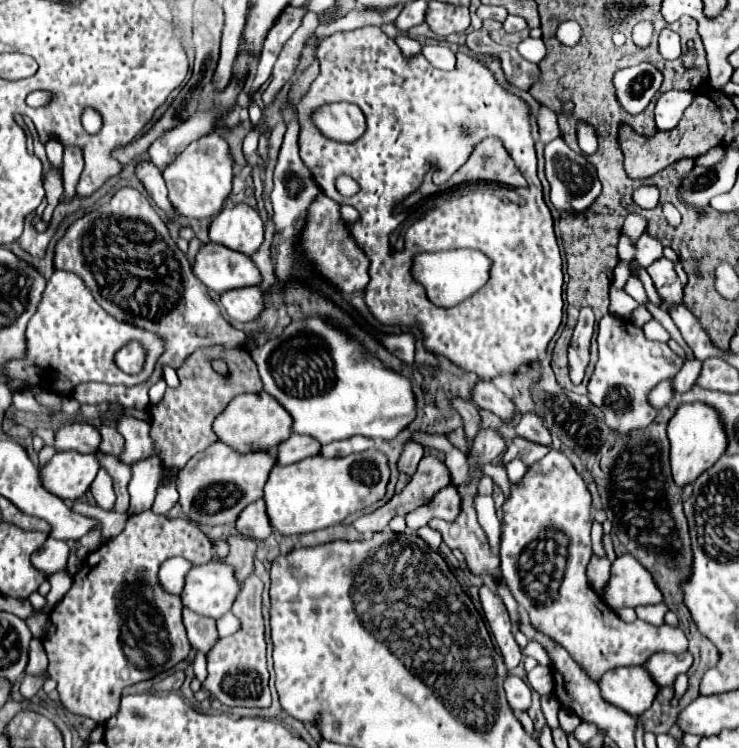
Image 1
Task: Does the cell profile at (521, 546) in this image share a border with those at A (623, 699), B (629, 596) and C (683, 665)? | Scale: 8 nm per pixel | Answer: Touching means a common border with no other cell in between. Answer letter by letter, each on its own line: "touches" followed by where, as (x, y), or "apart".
A: touches (617, 667)
B: touches (608, 605)
C: touches (665, 652)

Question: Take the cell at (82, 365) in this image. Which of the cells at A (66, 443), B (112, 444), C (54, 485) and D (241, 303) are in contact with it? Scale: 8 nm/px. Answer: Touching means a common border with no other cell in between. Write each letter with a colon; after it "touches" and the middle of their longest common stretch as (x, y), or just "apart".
A: apart
B: apart
C: apart
D: apart

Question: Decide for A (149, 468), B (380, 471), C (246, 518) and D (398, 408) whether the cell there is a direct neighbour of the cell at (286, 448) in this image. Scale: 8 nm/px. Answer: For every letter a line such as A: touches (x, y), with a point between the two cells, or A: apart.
A: apart
B: touches (297, 462)
C: apart
D: touches (309, 436)

